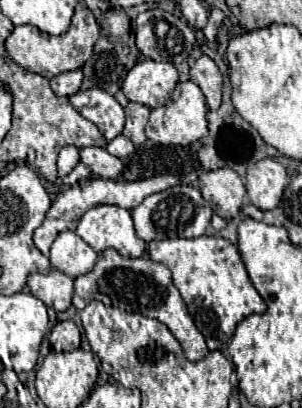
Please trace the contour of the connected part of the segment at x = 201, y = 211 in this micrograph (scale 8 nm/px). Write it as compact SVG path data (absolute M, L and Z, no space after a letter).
M179 184L173 188L167 188L163 192L147 196L135 210L131 210L137 236L145 240L147 244L151 240L165 240L165 238L195 238L203 236L209 230L211 222L211 206L203 200L199 188L193 188L189 184Z

